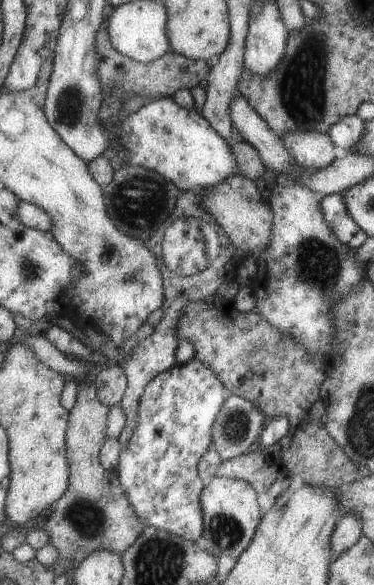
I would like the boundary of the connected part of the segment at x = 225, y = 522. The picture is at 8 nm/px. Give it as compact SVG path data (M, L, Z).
M221 477L213 478L213 481L204 487L200 498L204 508L204 537L207 546L217 557L233 557L237 559L242 554L241 551L248 547L249 539L256 533L255 527L260 523L259 509L255 503L256 490L252 484L239 478Z

